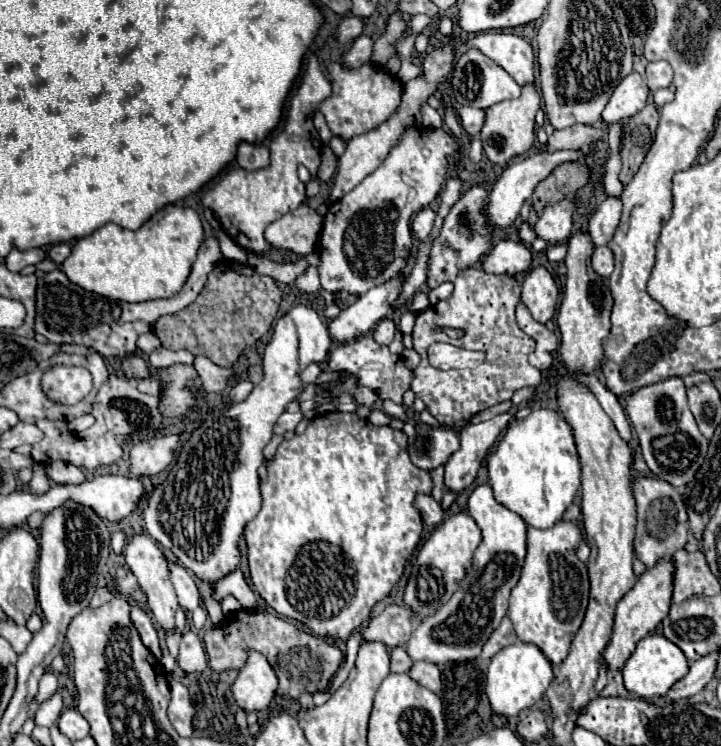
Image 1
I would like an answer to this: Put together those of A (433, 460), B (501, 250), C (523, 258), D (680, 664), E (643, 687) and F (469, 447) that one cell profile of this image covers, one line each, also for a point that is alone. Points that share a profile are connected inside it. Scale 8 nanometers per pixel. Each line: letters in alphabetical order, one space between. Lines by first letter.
A
B C
D E
F

